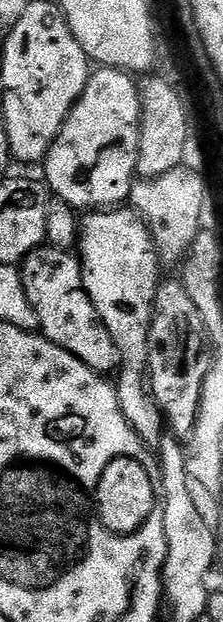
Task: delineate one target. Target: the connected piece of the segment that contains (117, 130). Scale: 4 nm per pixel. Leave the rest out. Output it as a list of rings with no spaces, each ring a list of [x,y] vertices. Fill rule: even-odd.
[[[98,68],[90,72],[83,95],[67,115],[59,135],[49,148],[43,162],[43,180],[52,196],[66,201],[78,211],[104,211],[128,202],[129,192],[137,174],[139,135],[141,134],[141,90],[138,82],[123,69]]]

